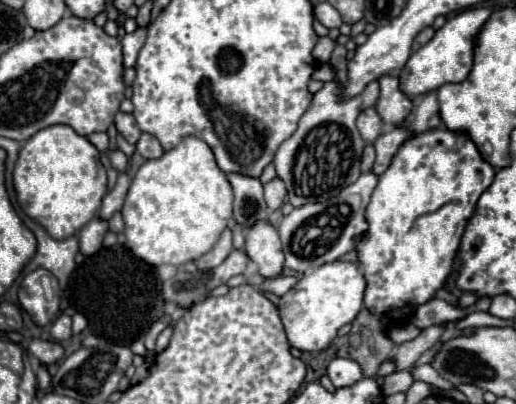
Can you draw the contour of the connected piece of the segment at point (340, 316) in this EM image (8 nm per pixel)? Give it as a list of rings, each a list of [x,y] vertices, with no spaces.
[[[337,260],[331,264],[323,264],[317,270],[305,274],[285,296],[279,300],[279,316],[285,326],[289,344],[297,350],[323,350],[337,336],[337,330],[359,314],[363,308],[363,292],[365,278],[361,270],[353,262]]]

